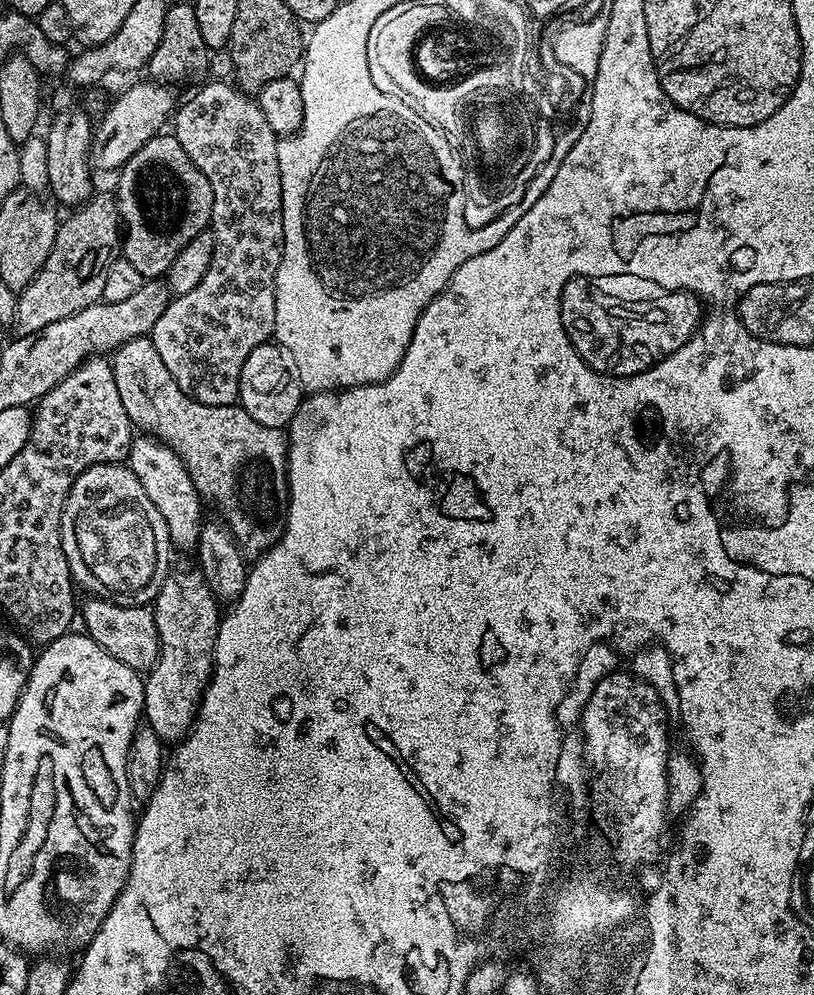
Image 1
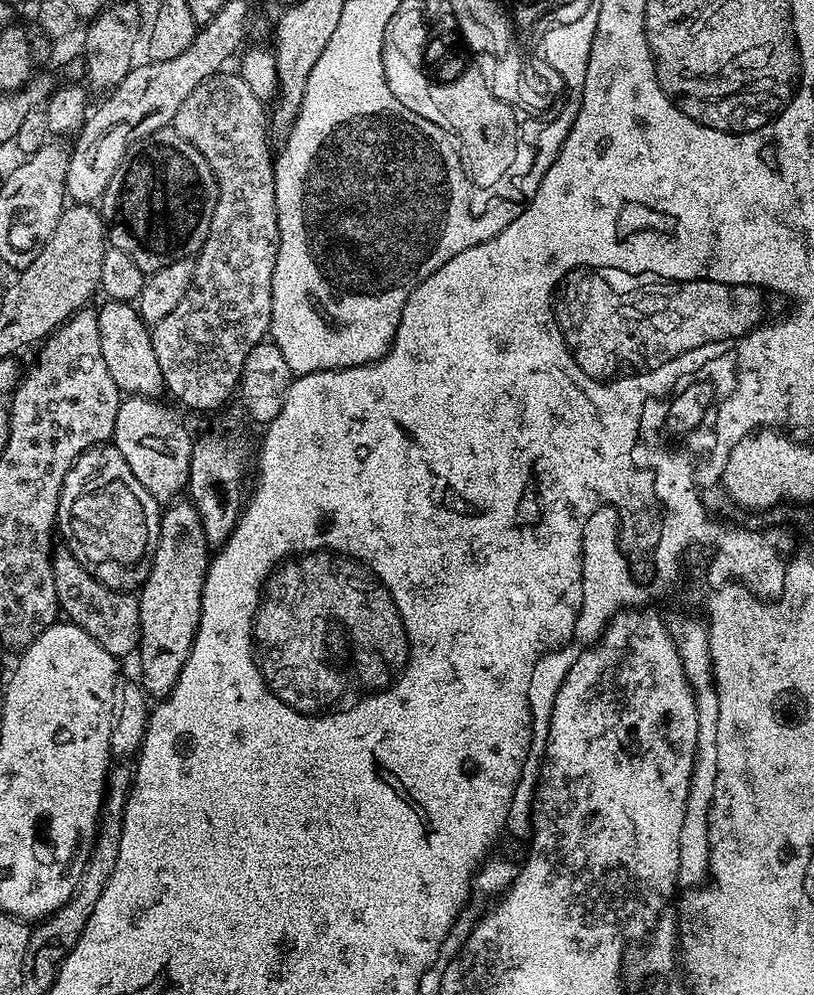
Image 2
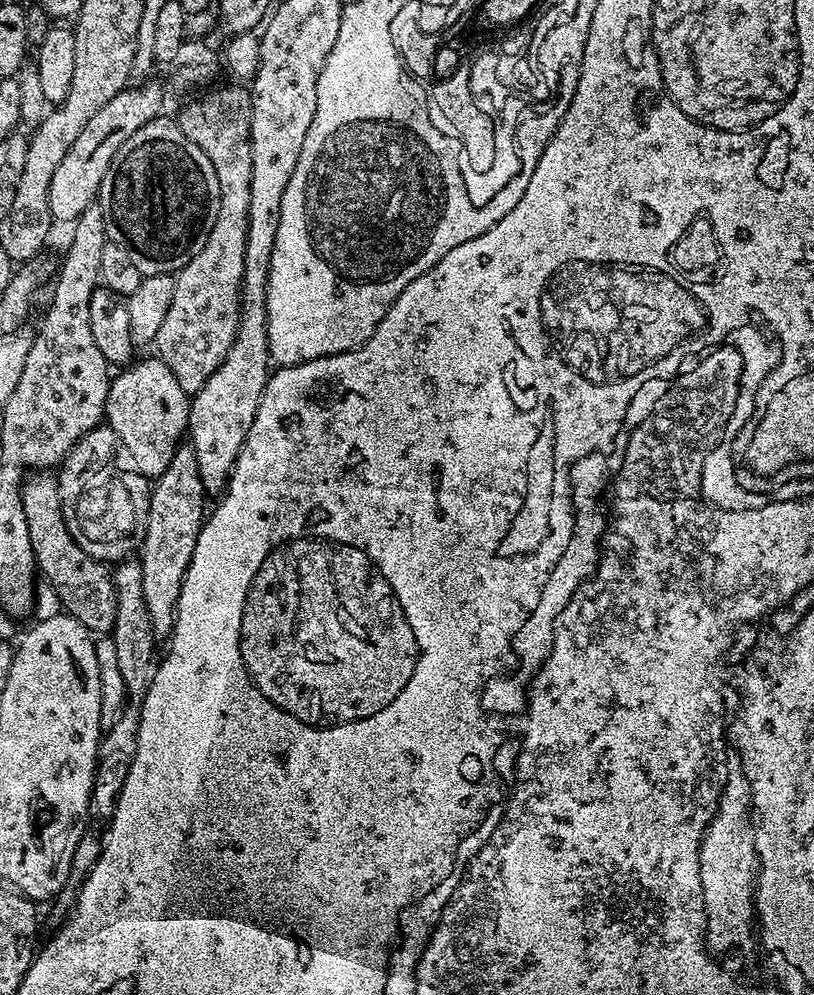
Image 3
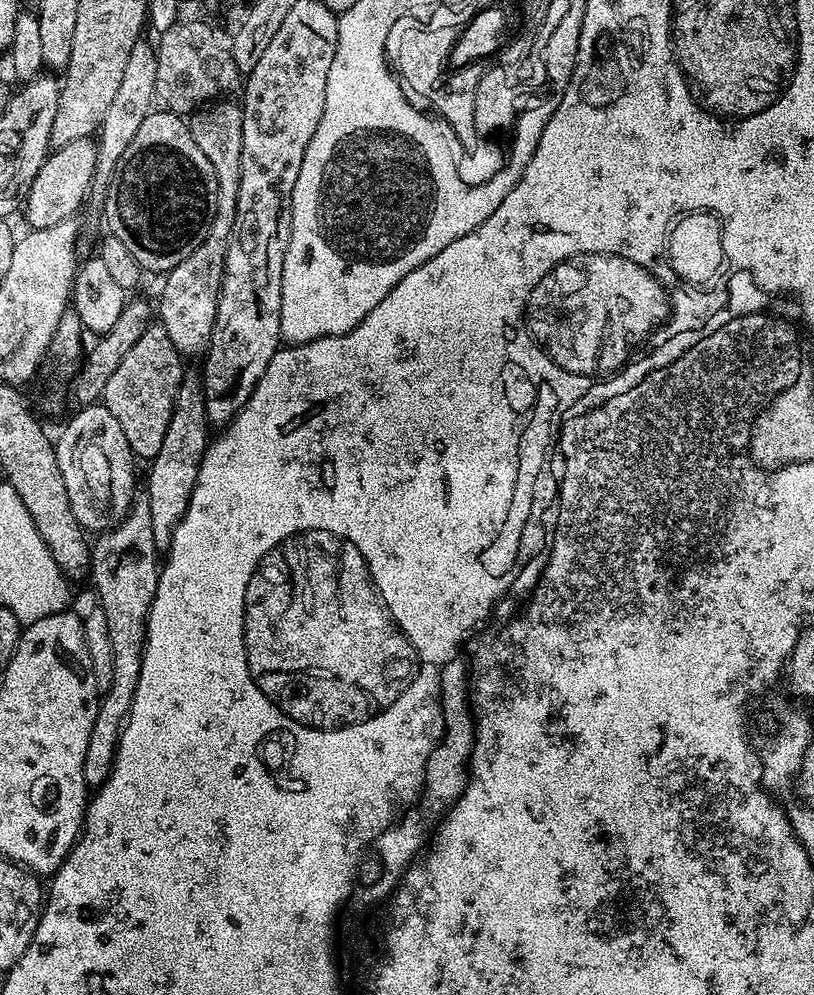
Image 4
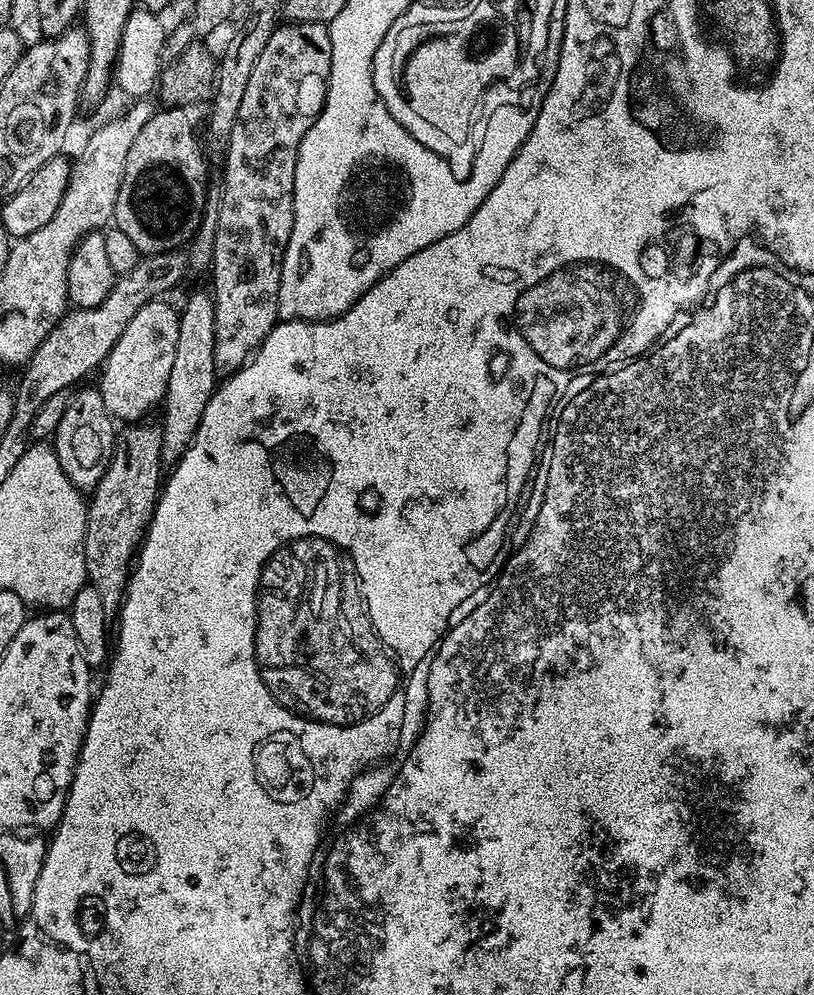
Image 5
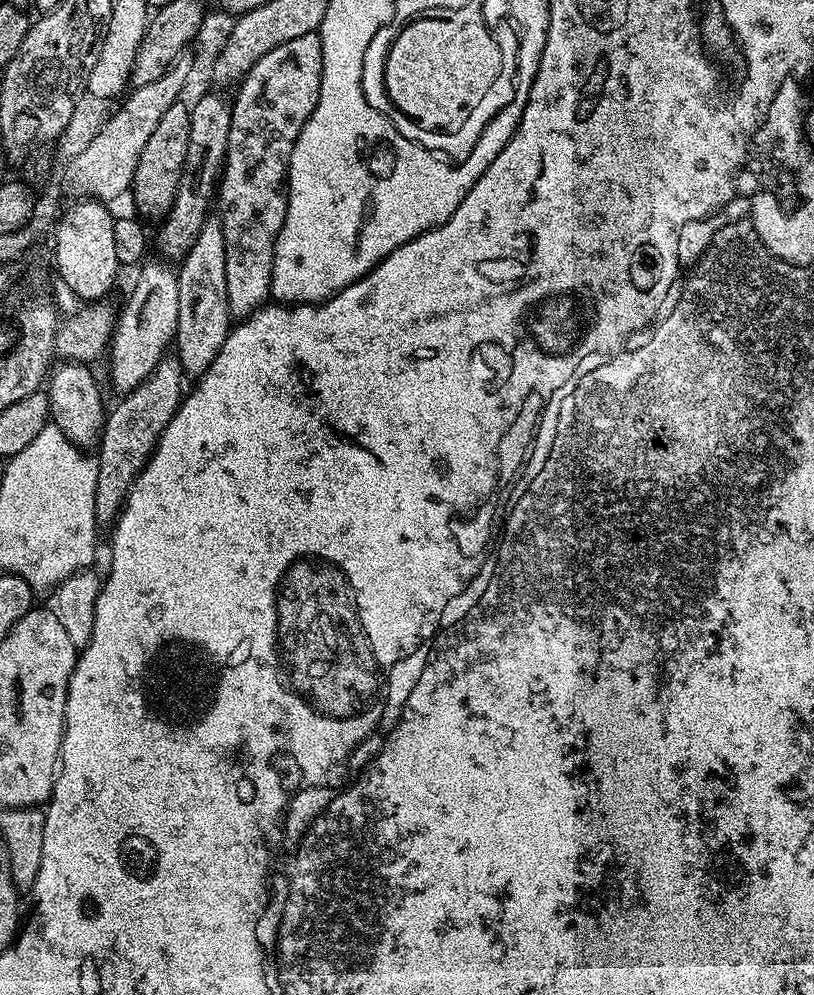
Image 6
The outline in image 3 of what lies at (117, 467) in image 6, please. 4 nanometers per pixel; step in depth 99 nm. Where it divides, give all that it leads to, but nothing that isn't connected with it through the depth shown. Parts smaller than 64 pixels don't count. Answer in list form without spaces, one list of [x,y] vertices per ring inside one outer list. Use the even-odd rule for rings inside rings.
[[[129,558],[119,561],[111,569],[111,574],[116,587],[116,613],[110,635],[116,648],[122,682],[126,682],[128,701],[122,710],[122,718],[118,718],[118,722],[114,726],[107,728],[101,735],[98,746],[88,815],[93,821],[96,819],[101,822],[112,819],[116,803],[122,794],[122,786],[126,782],[126,774],[130,774],[130,766],[134,762],[138,750],[140,707],[144,701],[144,695],[152,685],[158,663],[158,652],[156,656],[158,637],[150,622],[150,610],[146,608],[146,598],[142,592],[142,566],[139,559]]]

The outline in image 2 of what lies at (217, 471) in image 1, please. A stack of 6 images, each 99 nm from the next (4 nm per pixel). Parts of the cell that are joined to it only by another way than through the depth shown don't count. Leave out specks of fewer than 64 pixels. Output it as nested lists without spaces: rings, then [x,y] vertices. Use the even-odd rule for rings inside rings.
[[[108,300],[104,305],[99,305],[96,317],[102,359],[106,361],[106,370],[110,370],[110,378],[114,378],[121,393],[128,396],[159,397],[165,391],[162,370],[154,355],[152,328],[144,323],[139,311],[129,301]]]

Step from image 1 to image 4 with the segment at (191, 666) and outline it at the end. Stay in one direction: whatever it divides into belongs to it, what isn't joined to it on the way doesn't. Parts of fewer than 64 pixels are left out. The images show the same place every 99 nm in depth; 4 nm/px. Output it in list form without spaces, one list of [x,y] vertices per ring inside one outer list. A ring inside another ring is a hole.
[[[185,375],[178,386],[174,406],[170,414],[170,424],[166,426],[166,436],[158,454],[153,456],[148,468],[148,489],[146,495],[150,506],[150,522],[154,532],[157,549],[167,549],[172,542],[172,532],[176,523],[188,509],[192,490],[196,485],[198,470],[202,464],[204,452],[210,443],[210,425],[204,405],[204,385],[199,375]]]

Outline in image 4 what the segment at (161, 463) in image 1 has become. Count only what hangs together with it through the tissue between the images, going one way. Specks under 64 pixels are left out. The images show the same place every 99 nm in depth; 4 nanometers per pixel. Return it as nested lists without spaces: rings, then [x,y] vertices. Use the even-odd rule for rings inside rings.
[[[150,326],[138,338],[138,342],[126,350],[126,358],[122,358],[110,382],[106,382],[102,402],[122,425],[122,434],[126,434],[126,442],[130,442],[133,457],[140,459],[141,456],[144,462],[151,461],[158,454],[162,438],[166,436],[174,398],[186,375],[186,369],[180,363],[182,357],[170,342],[166,330]]]

